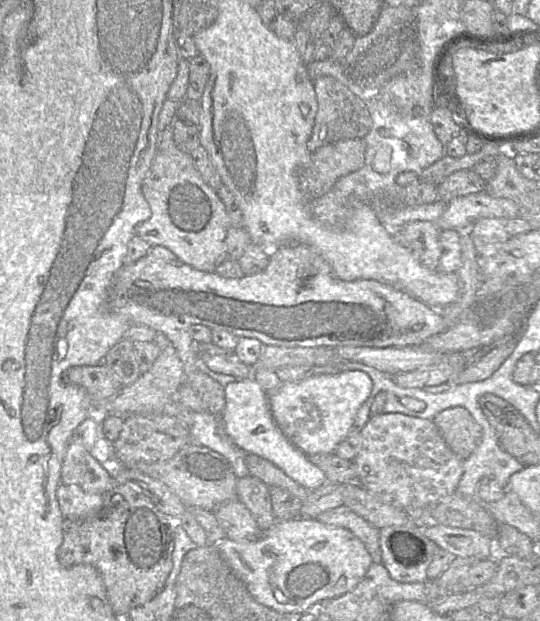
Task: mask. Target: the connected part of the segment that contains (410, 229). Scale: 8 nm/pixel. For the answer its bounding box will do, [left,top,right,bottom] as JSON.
[395,221,441,269]

